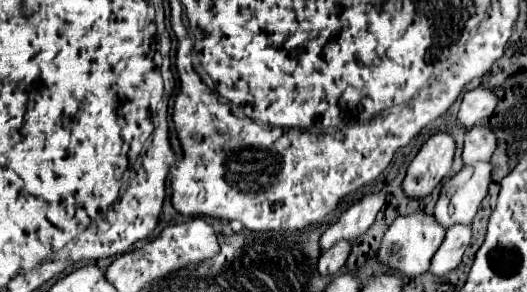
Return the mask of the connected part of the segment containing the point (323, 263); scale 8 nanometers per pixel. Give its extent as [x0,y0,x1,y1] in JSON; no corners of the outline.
[318,241,352,275]

